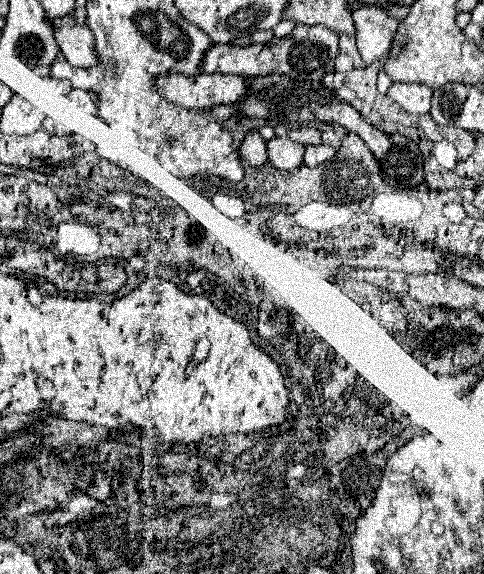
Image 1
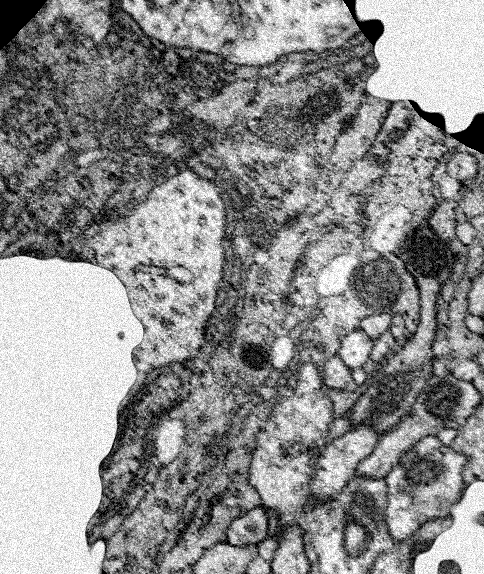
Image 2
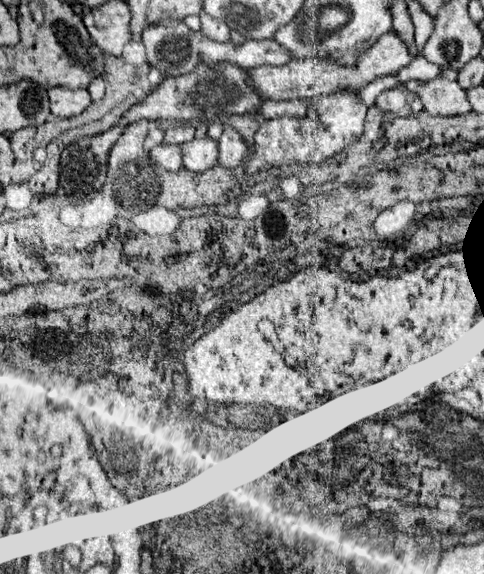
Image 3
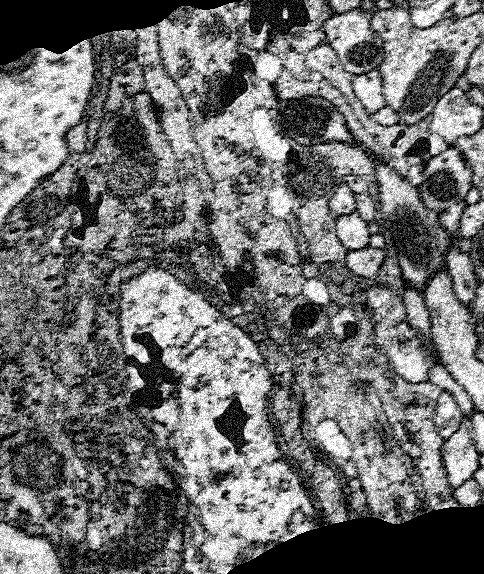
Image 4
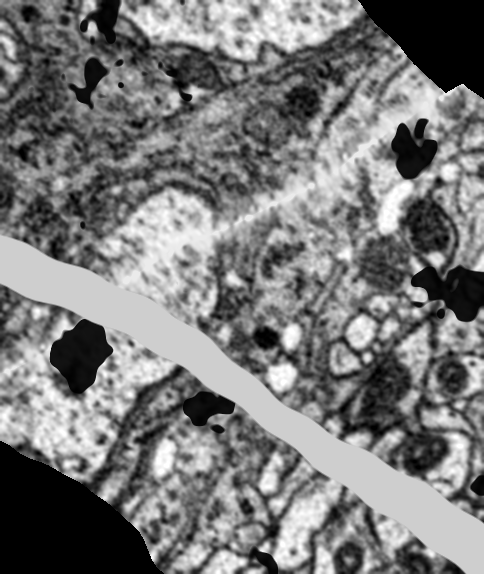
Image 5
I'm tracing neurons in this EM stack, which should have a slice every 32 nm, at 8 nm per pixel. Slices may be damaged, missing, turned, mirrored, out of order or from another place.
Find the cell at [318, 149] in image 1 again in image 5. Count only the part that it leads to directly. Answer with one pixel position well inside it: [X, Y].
[378, 306]

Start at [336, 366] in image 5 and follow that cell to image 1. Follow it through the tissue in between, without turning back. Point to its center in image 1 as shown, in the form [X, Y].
[251, 149]

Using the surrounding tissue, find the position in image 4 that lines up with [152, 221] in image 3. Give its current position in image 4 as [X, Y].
[279, 196]

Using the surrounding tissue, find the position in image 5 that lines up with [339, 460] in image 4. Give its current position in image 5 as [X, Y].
[153, 471]

